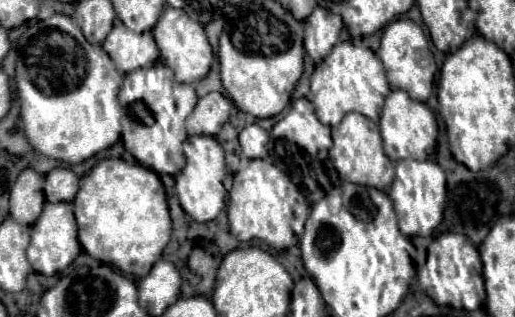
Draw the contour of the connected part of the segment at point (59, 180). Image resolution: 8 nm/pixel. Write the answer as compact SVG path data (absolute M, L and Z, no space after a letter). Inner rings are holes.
M54 168L46 174L44 194L48 202L72 202L78 192L78 176L70 168Z

